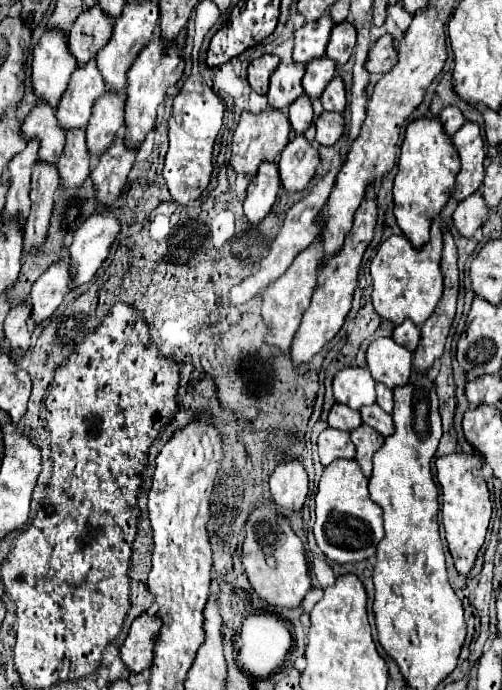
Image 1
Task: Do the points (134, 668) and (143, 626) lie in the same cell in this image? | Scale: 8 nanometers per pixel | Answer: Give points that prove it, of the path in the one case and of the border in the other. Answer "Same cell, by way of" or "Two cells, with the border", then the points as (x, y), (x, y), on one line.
Same cell, by way of (136, 667)

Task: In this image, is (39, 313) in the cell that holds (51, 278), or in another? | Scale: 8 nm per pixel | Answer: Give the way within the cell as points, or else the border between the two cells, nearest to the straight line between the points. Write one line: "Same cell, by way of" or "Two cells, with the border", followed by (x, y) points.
Same cell, by way of (37, 295)

